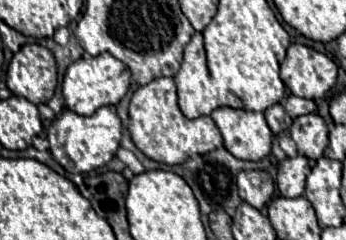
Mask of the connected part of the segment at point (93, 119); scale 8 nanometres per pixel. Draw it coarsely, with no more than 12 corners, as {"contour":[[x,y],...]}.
{"contour":[[59,113],[47,129],[53,159],[87,173],[113,159],[121,119]]}

